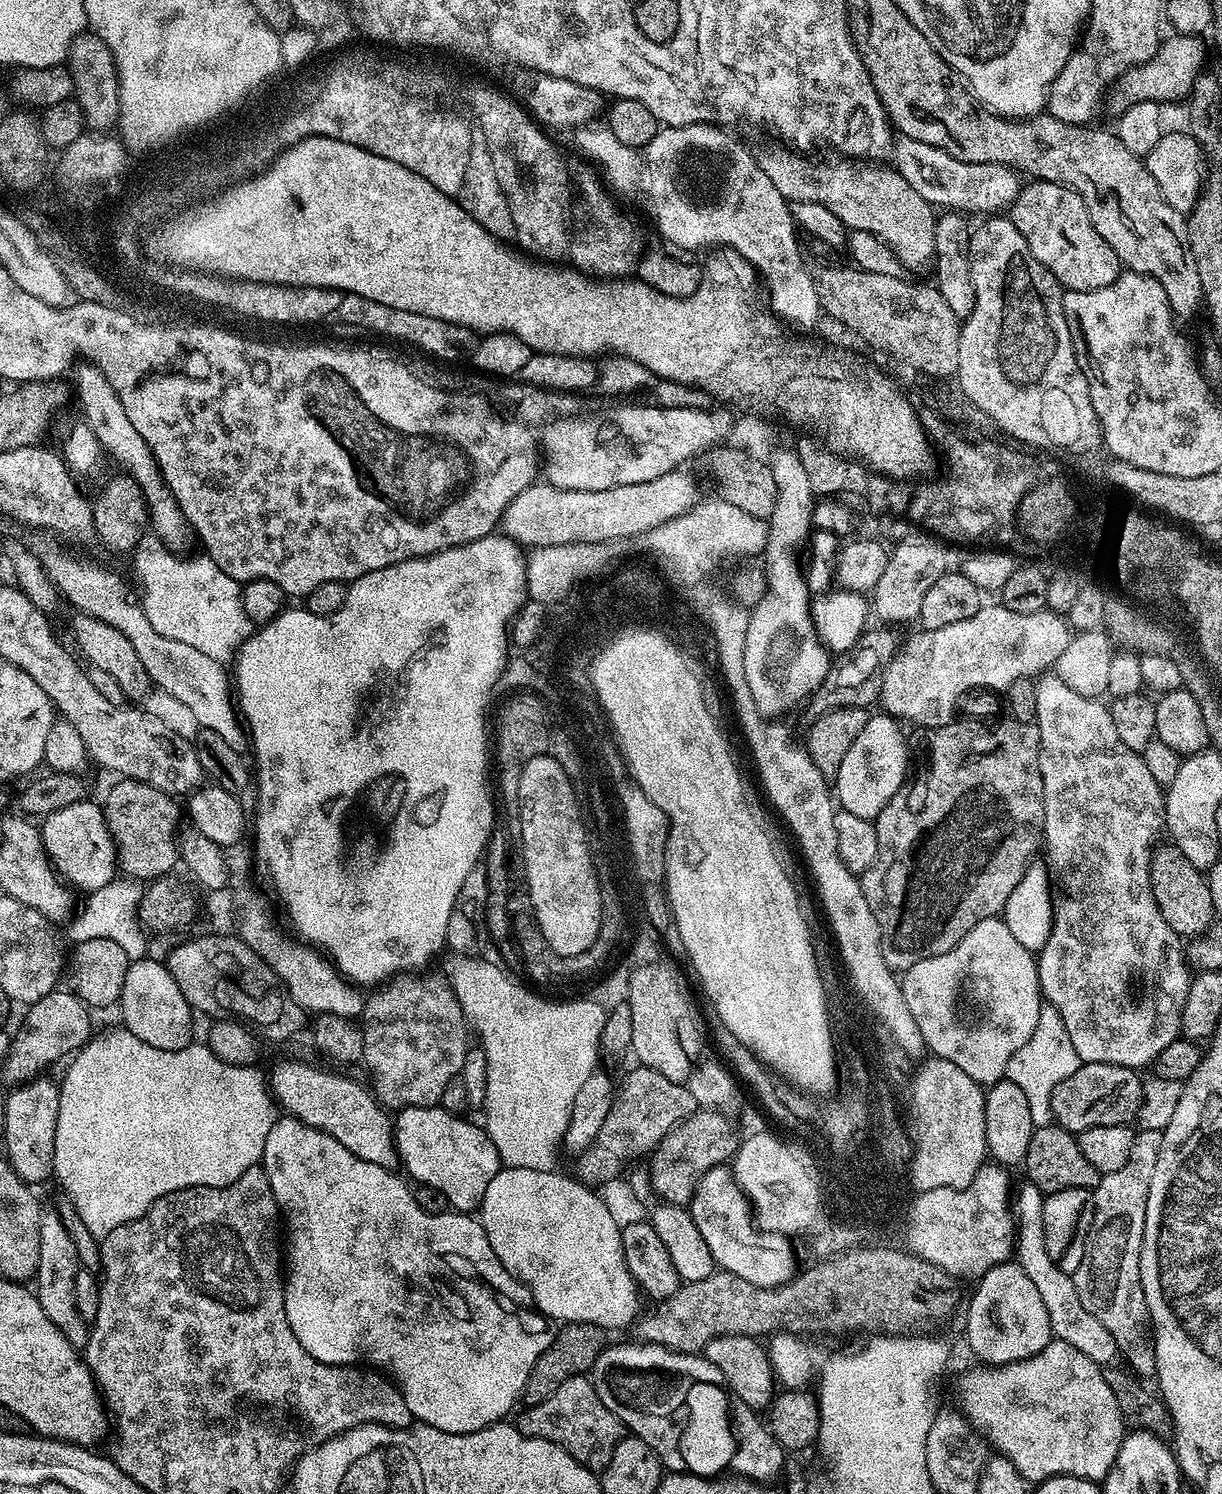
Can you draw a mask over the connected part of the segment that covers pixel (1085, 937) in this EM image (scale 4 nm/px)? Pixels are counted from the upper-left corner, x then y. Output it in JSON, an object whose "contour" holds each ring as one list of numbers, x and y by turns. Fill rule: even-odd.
{"contour":[[1044,674,1036,680,1036,729,1040,732,1040,773,1044,787,1044,831,1042,833,1043,863,1048,869,1050,883,1054,889,1052,897,1052,929,1046,938,1046,944,1040,948,1036,969,1040,975,1040,991,1043,999,1051,1007,1058,1010,1062,1022,1066,1026,1066,1034,1074,1046,1074,1050,1085,1064,1090,1062,1110,1062,1118,1066,1144,1070,1144,1067,1155,1065,1156,1059,1181,1035,1180,1014,1184,1009,1190,968,1182,955,1175,932,1166,926,1166,918,1158,910,1158,902,1154,902,1154,894,1150,886,1150,870,1152,849,1156,847,1165,831,1164,793,1165,789,1146,770,1146,762,1141,753,1130,750,1126,742,1118,738,1118,730,1114,730,1114,718,1107,707,1100,705,1099,699,1078,694,1078,690,1070,690,1055,674]]}

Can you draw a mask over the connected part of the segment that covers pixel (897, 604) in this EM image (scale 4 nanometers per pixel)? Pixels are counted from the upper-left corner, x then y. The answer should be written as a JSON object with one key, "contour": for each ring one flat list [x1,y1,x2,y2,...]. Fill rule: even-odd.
{"contour":[[916,534,920,536,904,536,896,544,896,549,891,549,888,565,886,570,882,570,882,578,878,578,878,586,870,594,870,608,880,620,885,620,885,625,896,626,892,624,904,624,907,620,915,621,922,610,922,597,925,596,926,590,930,590,930,586,934,586,934,582,938,582,938,578,944,572,949,571,948,564,949,549,945,547,941,541,934,536,927,534]]}

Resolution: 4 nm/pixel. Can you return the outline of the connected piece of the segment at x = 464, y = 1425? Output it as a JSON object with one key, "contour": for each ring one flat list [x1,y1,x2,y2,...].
{"contour":[[284,1114,274,1122,274,1126,270,1130,270,1135,266,1137,266,1150,262,1167,266,1178,270,1182,270,1190,274,1190,274,1198,276,1199,277,1209,281,1213,288,1212,288,1244,286,1240,286,1279,284,1281,284,1305,286,1306,286,1318,290,1322,290,1330,294,1330,294,1338,298,1338,298,1342,302,1342,302,1350,306,1350,306,1354,313,1356,318,1362,330,1364,333,1366,356,1366,361,1363,360,1359,365,1356,369,1360,371,1367,376,1370,383,1369,385,1373,391,1376,400,1393,404,1395,406,1406,410,1406,410,1414,413,1421,421,1424,429,1424,443,1432,453,1432,454,1434,462,1434,463,1432,477,1432,483,1428,489,1428,491,1424,499,1424,505,1419,504,1416,524,1395,524,1387,530,1378,530,1370,534,1370,534,1362,538,1362,538,1358,548,1349,552,1337,553,1329,550,1327,550,1321,543,1312,540,1312,535,1304,532,1303,532,1293,528,1291,525,1284,520,1283,516,1277,510,1275,502,1266,502,1262,498,1262,498,1254,494,1254,494,1250,490,1250,490,1242,484,1233,484,1227,480,1225,479,1219,475,1215,465,1214,455,1210,449,1210,442,1214,426,1214,418,1206,413,1189,407,1188,402,1181,395,1175,395,1171,378,1166,374,1162,366,1162,362,1158,358,1158,354,1154,350,1154,350,1150,346,1150,346,1146,342,1146,342,1142,338,1142,334,1138,330,1138,330,1134,326,1134,317,1128,308,1128,300,1120,295,1120,293,1116]]}

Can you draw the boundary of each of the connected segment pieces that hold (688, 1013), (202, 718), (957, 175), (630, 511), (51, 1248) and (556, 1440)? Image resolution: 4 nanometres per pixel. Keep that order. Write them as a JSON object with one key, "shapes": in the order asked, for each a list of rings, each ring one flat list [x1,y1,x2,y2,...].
{"shapes":[[[664,962,633,967,629,978,627,1002,630,1004,631,1021,633,1022,631,1054,633,1053,640,1059,637,1061,641,1065,658,1070,658,1074,666,1074,666,1078,670,1078,670,1082,685,1083,688,1075,692,1073,694,1061,701,1055,699,1052,704,1048,704,1024,700,1021,700,1012,696,1009,696,1004,692,1001,687,986,680,981,679,974]],[[44,544,38,548,38,555,50,582,57,593,76,607,77,613,92,616,98,622,112,626,134,646,138,662,146,670,149,681,156,684,168,696,173,696,194,719,206,730,214,730,234,750,243,753,246,748,246,728,234,707,230,695,230,676,224,673,225,665,207,654,188,646,185,642,172,641,156,633,147,621,143,607,134,599,128,600,124,584,108,568,92,560,79,560,71,556,60,544]],[[897,135,890,149,890,160,898,174,926,198,937,210,955,210,961,214,1000,214,1011,209,1022,187,1021,177,1016,169,1004,164,971,164,938,150,938,146,926,146,918,138]],[[688,470,667,472,650,482,610,486,610,490,566,490,534,482,506,506,503,535,528,550,564,543,604,543,606,538,640,538,654,527,686,514,701,499,695,478,684,471]],[[45,1211,40,1217,40,1265,34,1277,34,1291,42,1310,46,1310,46,1318,54,1322,58,1330,62,1330,62,1334,77,1350,87,1344,90,1331,89,1321,78,1314,78,1306,74,1302,74,1282,81,1270,74,1240,60,1221,58,1212]],[[587,1375,572,1376,562,1382,562,1386,558,1386,558,1390,550,1394,550,1398,537,1404,529,1404,523,1410,525,1412,521,1414,520,1420,518,1419,522,1435,549,1440,550,1443,566,1450,566,1454,573,1456,579,1464,597,1474,604,1471,614,1454,614,1446,618,1446,618,1442,626,1434,620,1419,610,1414,606,1406,602,1406]]]}

